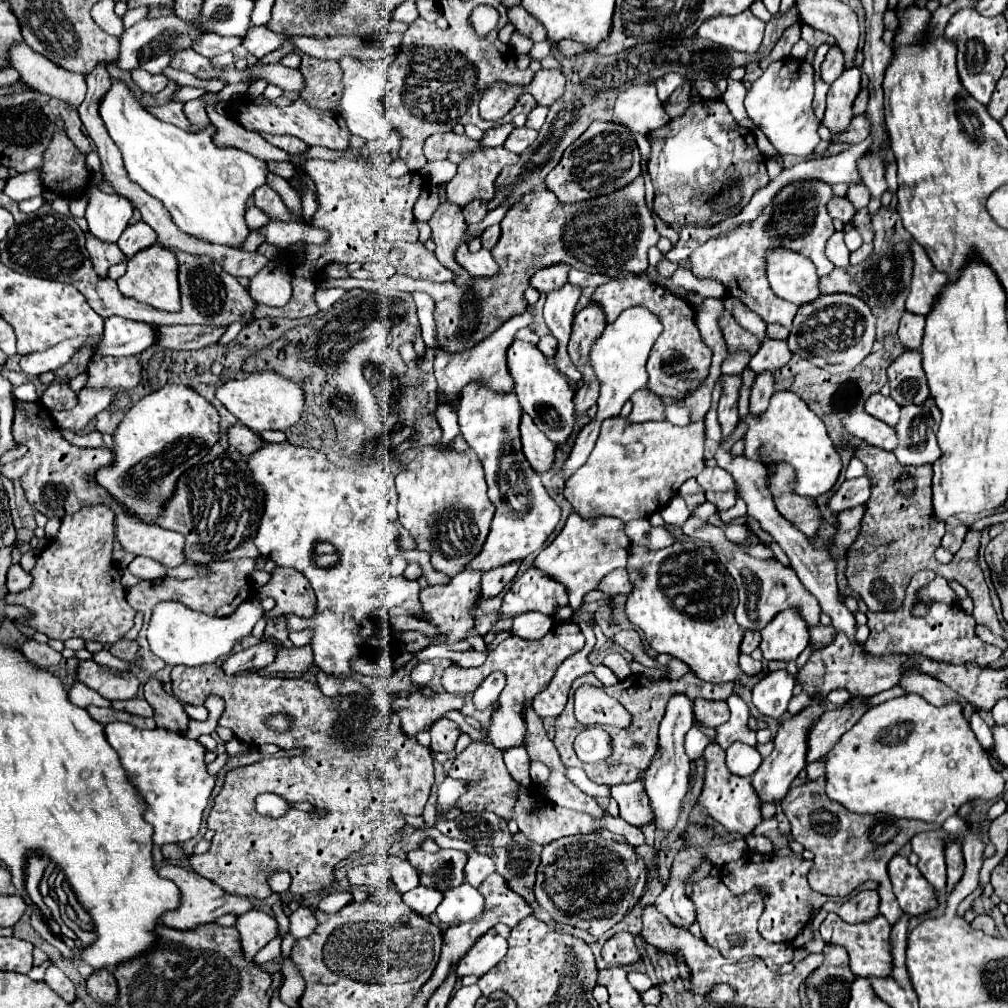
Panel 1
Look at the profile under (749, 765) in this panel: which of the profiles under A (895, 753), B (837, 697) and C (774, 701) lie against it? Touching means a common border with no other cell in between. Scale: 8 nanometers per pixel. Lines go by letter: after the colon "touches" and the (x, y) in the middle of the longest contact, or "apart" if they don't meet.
A: apart
B: apart
C: apart

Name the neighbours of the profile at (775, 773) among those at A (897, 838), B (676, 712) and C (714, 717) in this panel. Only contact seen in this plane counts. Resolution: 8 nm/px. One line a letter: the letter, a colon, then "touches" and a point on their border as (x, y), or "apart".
A: touches (786, 794)
B: apart
C: apart

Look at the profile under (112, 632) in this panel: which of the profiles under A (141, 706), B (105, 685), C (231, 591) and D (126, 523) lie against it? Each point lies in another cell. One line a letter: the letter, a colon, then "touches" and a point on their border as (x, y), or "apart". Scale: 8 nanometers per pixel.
A: apart
B: apart
C: touches (128, 602)
D: touches (114, 527)

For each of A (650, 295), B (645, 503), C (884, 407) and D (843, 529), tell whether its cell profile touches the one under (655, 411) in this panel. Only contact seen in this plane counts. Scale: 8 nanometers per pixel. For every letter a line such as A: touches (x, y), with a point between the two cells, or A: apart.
A: touches (653, 393)
B: touches (644, 421)
C: apart
D: apart

